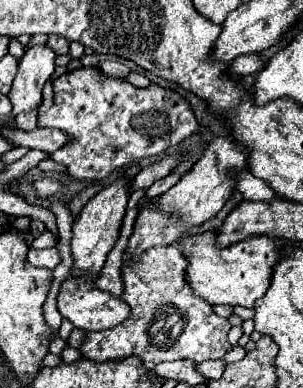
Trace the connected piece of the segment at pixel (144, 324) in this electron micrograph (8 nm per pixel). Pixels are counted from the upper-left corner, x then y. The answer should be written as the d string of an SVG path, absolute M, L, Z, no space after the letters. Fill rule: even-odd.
M177 244L149 248L135 262L125 262L121 278L125 284L123 300L131 306L131 316L115 328L103 332L87 332L87 340L81 346L81 354L95 362L123 360L137 356L143 360L147 370L155 370L161 362L171 360L217 360L231 348L227 332L231 324L221 318L213 308L195 296L185 282L187 258L181 254Z

